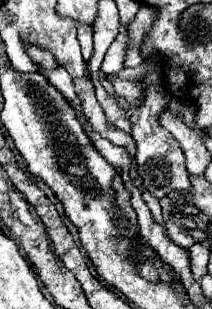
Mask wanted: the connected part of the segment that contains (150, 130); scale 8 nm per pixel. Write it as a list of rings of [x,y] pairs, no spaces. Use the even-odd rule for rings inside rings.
[[[154,84],[148,88],[148,100],[136,108],[130,116],[130,124],[132,124],[132,138],[138,144],[138,154],[136,154],[136,162],[138,162],[138,174],[144,180],[144,188],[148,192],[152,192],[152,196],[156,198],[164,198],[170,192],[188,192],[190,190],[190,174],[186,170],[186,158],[184,152],[178,144],[178,140],[164,130],[156,116],[158,112],[170,102],[168,92],[164,90],[162,84]]]

